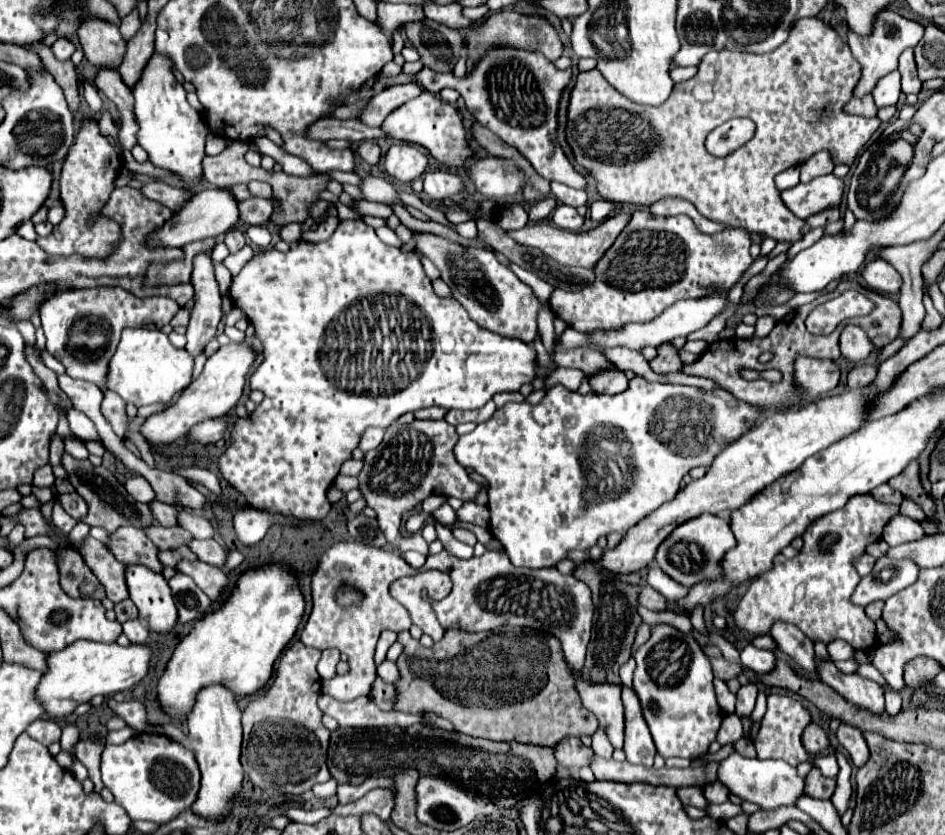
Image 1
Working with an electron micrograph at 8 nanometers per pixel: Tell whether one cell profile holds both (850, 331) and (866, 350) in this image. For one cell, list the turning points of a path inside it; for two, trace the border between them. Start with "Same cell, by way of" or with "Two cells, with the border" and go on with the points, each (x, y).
Same cell, by way of (858, 333)

